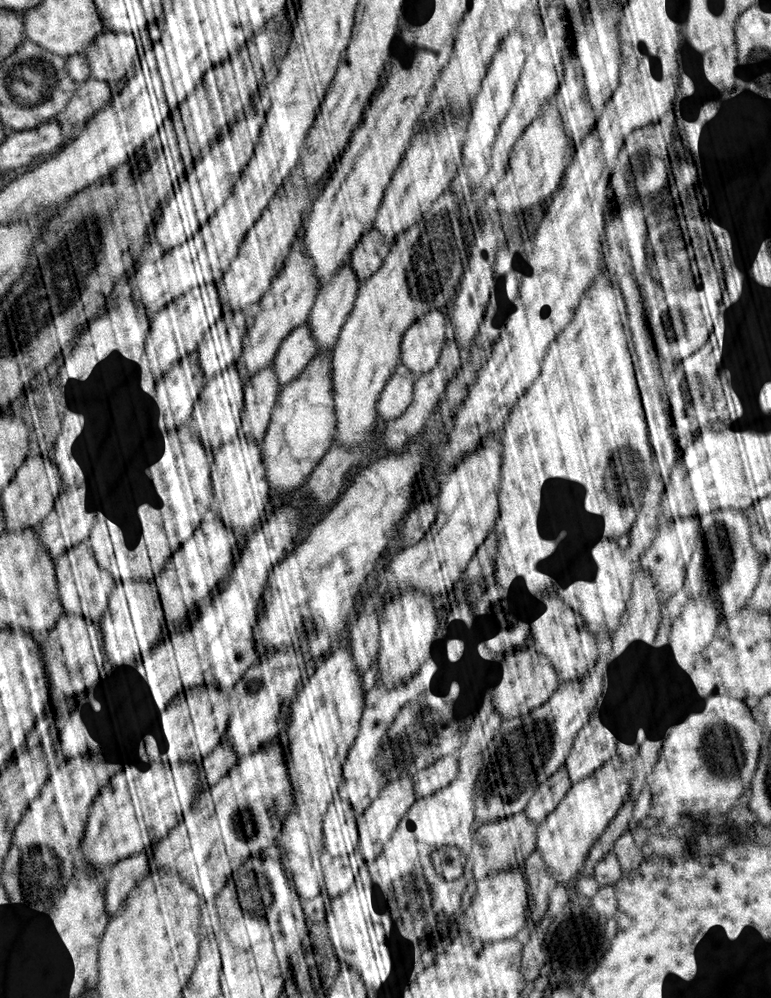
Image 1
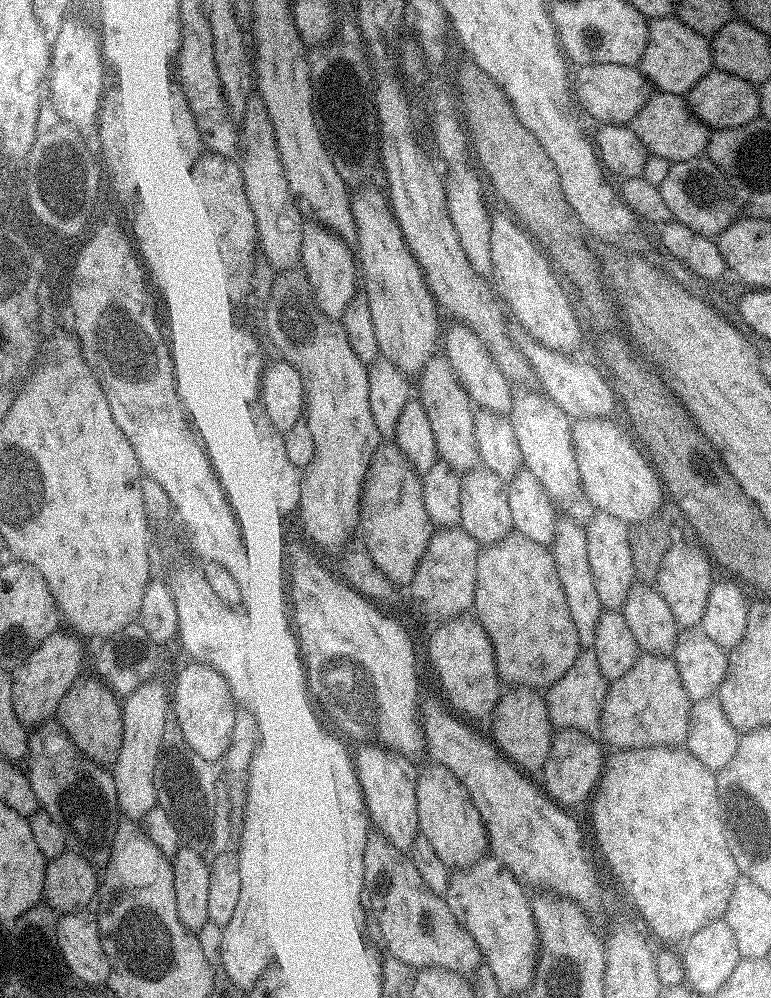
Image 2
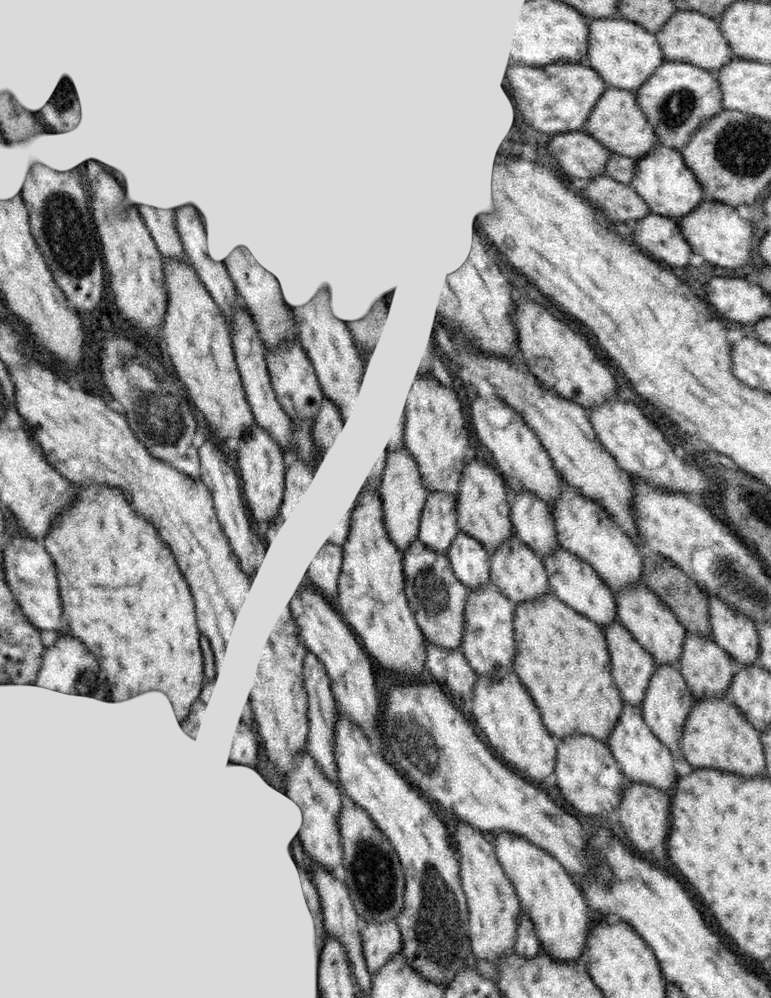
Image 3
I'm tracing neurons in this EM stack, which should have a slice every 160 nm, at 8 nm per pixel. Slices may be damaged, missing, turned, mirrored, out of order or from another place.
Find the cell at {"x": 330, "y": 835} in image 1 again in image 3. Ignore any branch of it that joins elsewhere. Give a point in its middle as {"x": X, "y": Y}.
{"x": 379, "y": 940}

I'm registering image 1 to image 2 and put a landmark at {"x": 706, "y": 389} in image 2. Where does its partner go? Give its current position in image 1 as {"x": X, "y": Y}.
{"x": 6, "y": 277}

